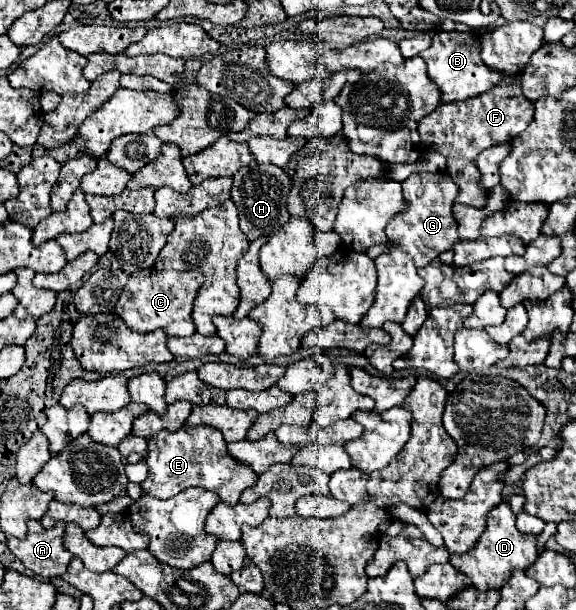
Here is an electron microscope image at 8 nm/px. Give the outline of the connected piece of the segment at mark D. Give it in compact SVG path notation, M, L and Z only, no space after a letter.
M501 502L495 510L491 510L489 520L487 520L487 530L483 532L481 540L475 544L475 548L471 548L469 552L457 556L451 556L451 566L455 566L455 570L467 574L473 582L473 588L479 592L485 590L495 590L499 588L499 584L503 584L509 576L511 570L527 570L535 560L537 560L537 540L533 536L525 536L517 530L515 526L515 514L511 512L507 502Z

